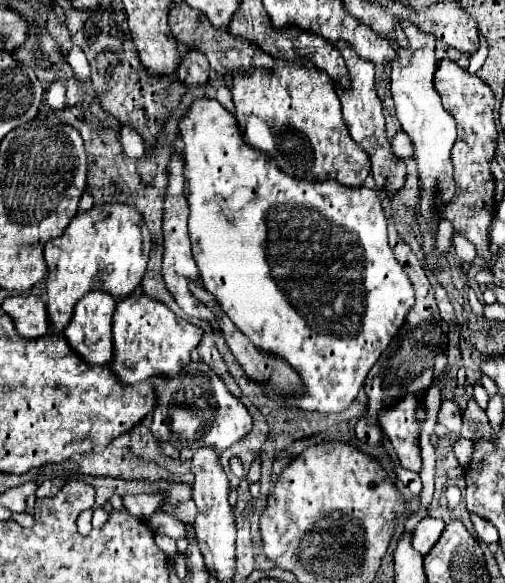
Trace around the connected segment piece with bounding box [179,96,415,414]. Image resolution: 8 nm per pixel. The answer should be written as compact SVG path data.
M197 98L191 108L181 116L179 120L179 134L185 144L183 148L183 160L185 160L185 178L189 184L189 236L191 236L191 246L193 246L193 258L199 266L199 274L203 280L203 286L219 300L221 308L225 314L241 328L241 332L249 334L249 340L257 344L265 352L273 352L275 356L285 358L295 372L303 380L303 394L295 394L287 398L289 408L299 408L303 412L319 412L319 414L329 414L329 412L343 412L349 408L349 404L357 398L367 372L373 368L381 352L387 348L391 338L397 334L401 324L405 322L405 316L409 308L415 304L413 296L413 284L409 276L405 274L405 268L397 262L393 248L389 246L387 240L387 224L385 224L385 212L381 208L381 198L377 196L375 190L359 186L343 186L337 180L323 180L323 182L311 182L303 178L295 178L291 174L285 174L279 170L273 158L267 158L263 152L247 146L241 138L241 130L237 126L235 116L225 110L215 98Z

